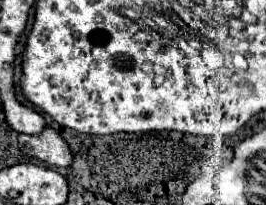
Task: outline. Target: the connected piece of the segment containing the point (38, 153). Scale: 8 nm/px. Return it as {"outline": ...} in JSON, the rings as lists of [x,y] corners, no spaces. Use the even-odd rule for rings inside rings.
{"outline":[[[46,127],[38,135],[18,135],[20,151],[28,157],[44,161],[56,167],[68,167],[72,163],[72,153],[68,143],[54,129]]]}

